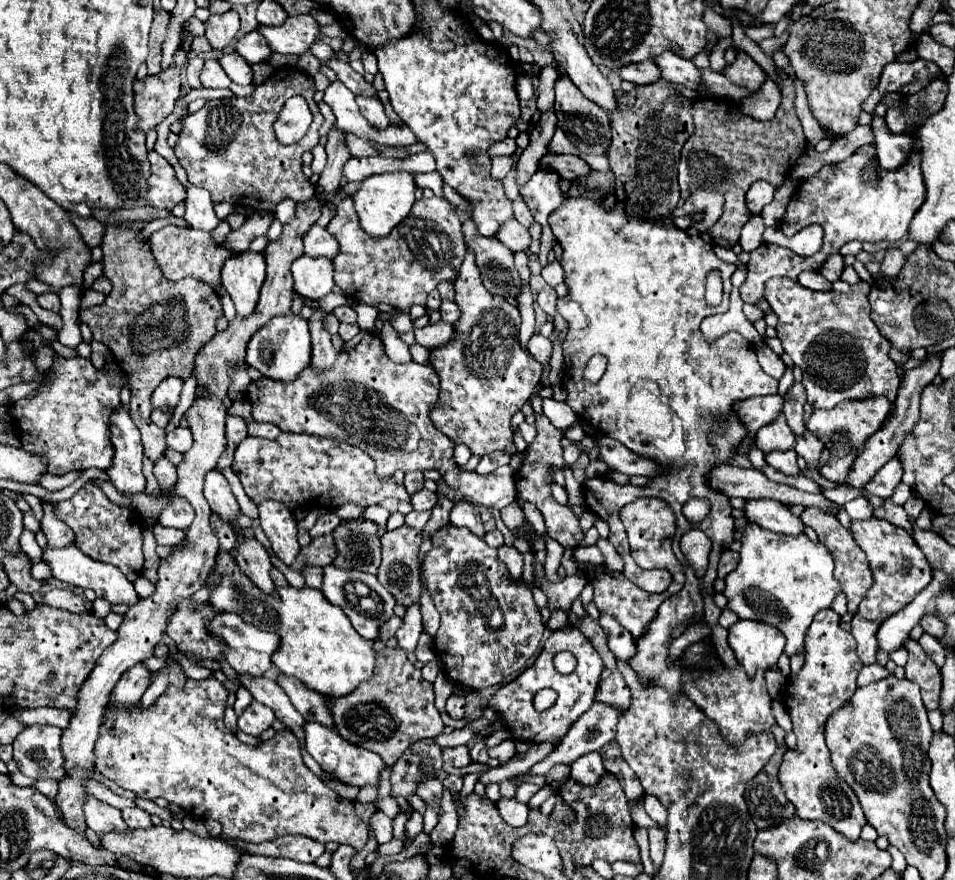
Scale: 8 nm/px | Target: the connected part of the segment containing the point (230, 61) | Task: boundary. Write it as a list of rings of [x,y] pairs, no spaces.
[[[236,51],[220,57],[218,61],[234,83],[238,83],[238,85],[250,85],[252,83],[252,67],[246,61],[242,61]]]

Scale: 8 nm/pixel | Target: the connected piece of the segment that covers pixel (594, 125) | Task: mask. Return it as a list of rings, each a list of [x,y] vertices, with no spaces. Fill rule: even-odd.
[[[562,75],[556,81],[556,103],[554,103],[556,115],[558,115],[558,125],[566,131],[566,137],[570,143],[584,155],[606,155],[610,141],[612,141],[612,131],[610,131],[610,117],[602,107],[592,103],[582,95],[578,87],[570,81],[568,75]]]

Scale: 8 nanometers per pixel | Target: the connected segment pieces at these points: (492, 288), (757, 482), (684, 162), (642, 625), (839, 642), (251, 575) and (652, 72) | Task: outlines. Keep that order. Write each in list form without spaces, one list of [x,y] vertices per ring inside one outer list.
[[[472,219],[462,225],[462,231],[468,249],[476,253],[484,287],[492,295],[516,299],[520,295],[522,279],[514,267],[514,253],[504,243],[498,243],[498,239],[480,235]]]
[[[718,465],[714,467],[714,471],[710,473],[710,485],[716,487],[718,491],[722,491],[724,495],[728,497],[742,497],[742,499],[776,499],[784,505],[804,505],[804,507],[818,507],[826,513],[834,513],[836,511],[836,503],[826,499],[822,493],[806,493],[806,491],[800,491],[796,487],[790,487],[786,483],[776,483],[776,481],[770,481],[764,473],[756,471],[756,469],[740,469],[740,467],[732,467],[732,465]]]
[[[780,69],[782,83],[782,103],[770,121],[756,121],[740,113],[738,103],[724,97],[700,97],[692,103],[694,135],[686,141],[678,167],[678,181],[682,187],[682,197],[690,195],[694,189],[716,189],[726,197],[724,213],[720,221],[708,231],[716,245],[732,247],[738,243],[740,229],[752,217],[746,207],[746,191],[750,183],[764,179],[774,187],[780,187],[806,147],[806,137],[796,117],[794,107],[794,85],[792,79]]]
[[[676,559],[676,565],[668,563],[666,569],[672,573],[672,583],[662,593],[646,593],[646,591],[638,589],[630,579],[626,579],[620,571],[610,571],[606,565],[590,565],[588,569],[584,569],[582,575],[586,575],[586,581],[592,583],[592,587],[594,587],[594,603],[596,603],[596,607],[602,613],[612,615],[622,627],[626,627],[634,635],[634,639],[638,639],[646,631],[646,625],[650,623],[650,619],[654,619],[656,609],[660,607],[660,603],[666,597],[678,593],[682,589],[682,585],[684,585],[684,571],[682,571],[682,565],[680,565],[678,559]]]
[[[822,609],[808,633],[806,633],[806,661],[800,673],[788,681],[784,693],[784,705],[790,713],[794,733],[798,737],[798,745],[794,751],[784,753],[784,761],[780,765],[780,785],[784,787],[786,799],[796,807],[796,815],[800,819],[822,819],[822,823],[840,831],[850,841],[860,839],[860,831],[866,825],[862,807],[852,791],[852,787],[842,781],[832,763],[826,747],[826,721],[838,707],[844,707],[858,689],[856,675],[862,669],[862,661],[856,655],[856,641],[850,631],[840,627],[840,615],[832,609]]]
[[[246,539],[238,545],[238,557],[236,557],[238,567],[242,569],[244,575],[248,575],[248,579],[260,587],[264,593],[270,595],[278,595],[276,593],[276,585],[270,579],[270,557],[266,553],[266,549],[262,547],[262,543],[258,543],[256,539]]]
[[[650,59],[642,61],[642,63],[628,63],[626,67],[620,67],[618,75],[624,81],[632,81],[632,83],[638,83],[638,85],[656,83],[660,79],[660,71],[654,65],[654,61],[650,61]]]

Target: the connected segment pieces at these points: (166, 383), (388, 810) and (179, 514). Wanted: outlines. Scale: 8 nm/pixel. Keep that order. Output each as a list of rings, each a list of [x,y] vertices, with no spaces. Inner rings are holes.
[[[178,377],[164,379],[156,391],[152,393],[152,409],[164,409],[172,411],[172,407],[178,405],[184,381]]]
[[[390,796],[378,801],[377,807],[385,813],[391,820],[394,820],[399,812],[398,803]]]
[[[172,497],[170,505],[158,517],[158,523],[162,523],[162,527],[176,527],[182,531],[186,531],[186,527],[190,527],[192,521],[194,521],[194,509],[182,497]]]

